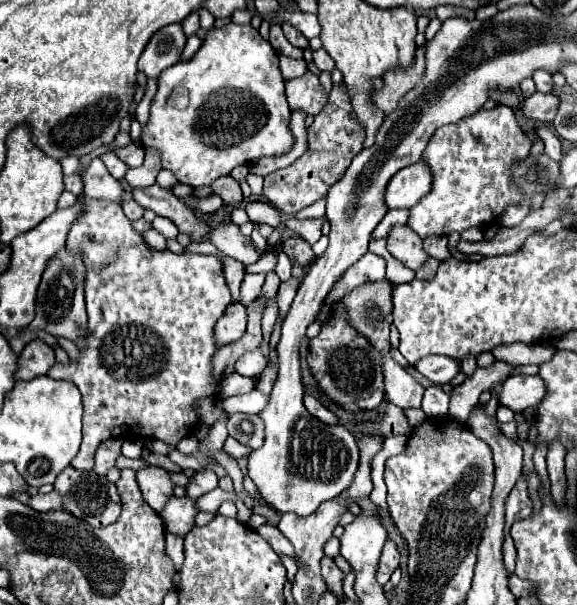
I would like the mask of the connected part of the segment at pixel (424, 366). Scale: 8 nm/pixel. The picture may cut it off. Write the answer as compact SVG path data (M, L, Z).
M441 355L423 357L421 361L417 361L415 367L421 375L425 375L435 385L449 383L459 373L459 361L453 361L451 357L441 357Z

